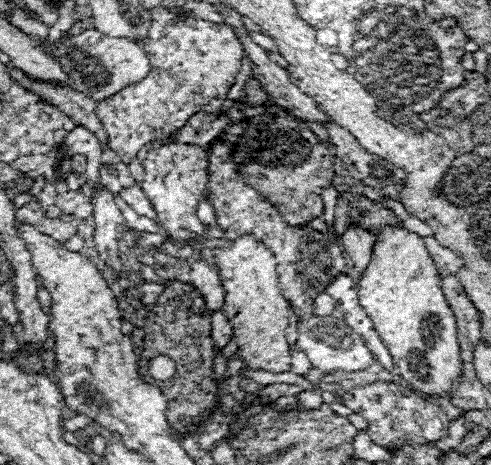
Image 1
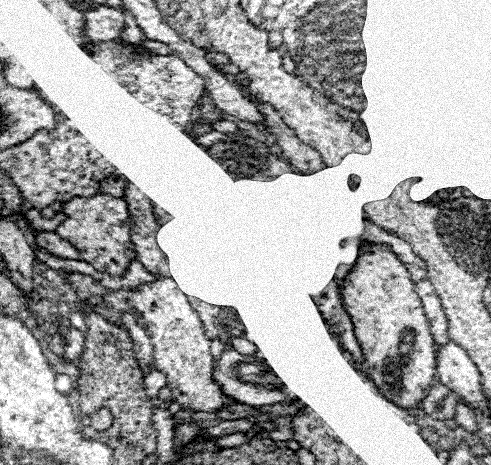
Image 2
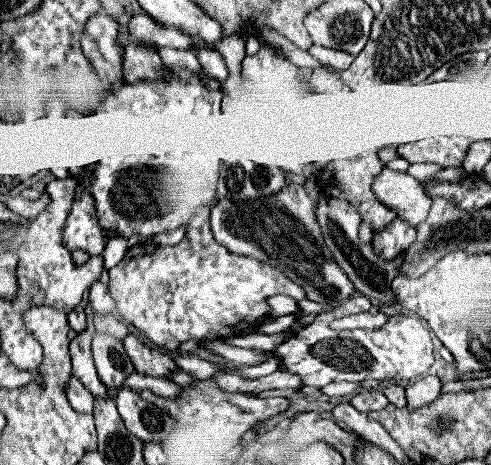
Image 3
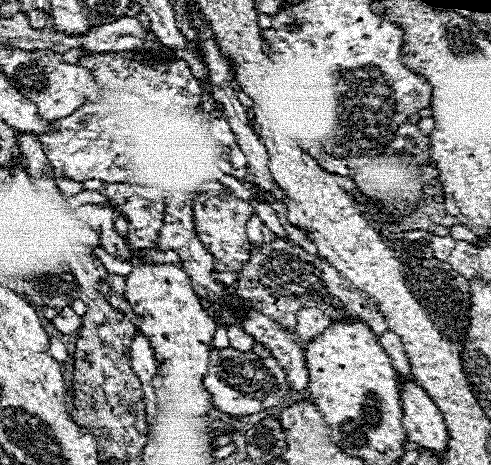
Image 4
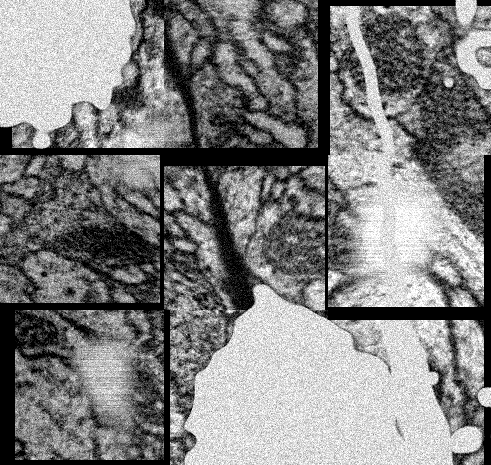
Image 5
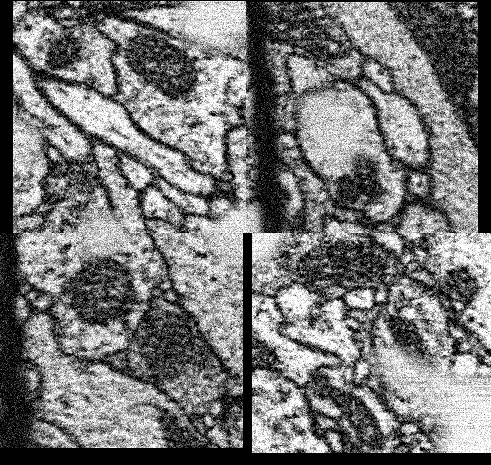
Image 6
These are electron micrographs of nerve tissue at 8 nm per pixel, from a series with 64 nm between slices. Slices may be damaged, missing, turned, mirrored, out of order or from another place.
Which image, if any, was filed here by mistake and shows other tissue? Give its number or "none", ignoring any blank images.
3

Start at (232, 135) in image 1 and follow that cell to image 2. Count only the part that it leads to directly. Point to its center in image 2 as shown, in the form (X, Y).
(206, 141)

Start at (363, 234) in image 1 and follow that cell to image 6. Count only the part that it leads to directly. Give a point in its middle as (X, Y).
(305, 77)

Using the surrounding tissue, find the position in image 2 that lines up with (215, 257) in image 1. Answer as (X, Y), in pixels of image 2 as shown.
(139, 300)

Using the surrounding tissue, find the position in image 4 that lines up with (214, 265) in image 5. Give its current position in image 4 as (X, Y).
(140, 293)

